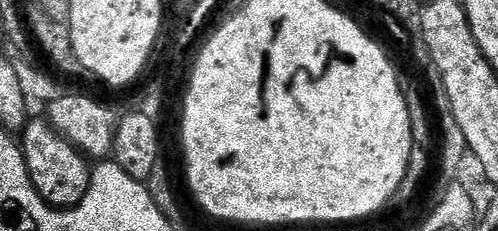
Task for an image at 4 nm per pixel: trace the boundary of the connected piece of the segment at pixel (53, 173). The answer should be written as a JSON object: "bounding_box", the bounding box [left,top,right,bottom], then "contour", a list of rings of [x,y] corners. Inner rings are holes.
{"bounding_box":[18,117,93,208],"contour":[[[33,117],[25,128],[18,145],[24,151],[24,163],[34,188],[53,208],[78,206],[92,183],[93,167],[78,147],[70,144],[43,117]]]}

